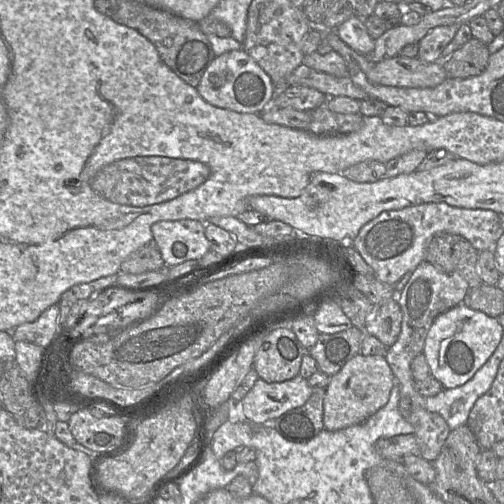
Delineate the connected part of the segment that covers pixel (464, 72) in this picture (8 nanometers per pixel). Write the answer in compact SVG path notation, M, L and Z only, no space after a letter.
M472 37L460 48L454 51L446 61L442 61L442 65L448 78L469 78L480 75L485 71L488 66L490 55L488 46L480 40Z

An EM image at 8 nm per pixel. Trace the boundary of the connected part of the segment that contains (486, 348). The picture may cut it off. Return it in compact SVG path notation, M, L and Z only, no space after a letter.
M461 303L438 315L425 340L423 354L432 375L445 389L462 386L488 361L503 336L503 327L495 317Z

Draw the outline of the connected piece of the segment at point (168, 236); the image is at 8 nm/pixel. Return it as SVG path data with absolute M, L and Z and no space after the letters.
M190 219L159 221L151 227L153 241L168 267L173 267L185 261L199 259L204 256L210 250L210 244L204 231L205 223Z

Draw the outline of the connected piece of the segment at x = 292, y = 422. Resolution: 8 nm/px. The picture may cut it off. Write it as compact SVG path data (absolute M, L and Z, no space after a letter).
M326 389L314 390L304 405L284 413L270 423L264 423L262 425L271 425L288 441L294 443L308 442L325 429L323 422L325 393Z

